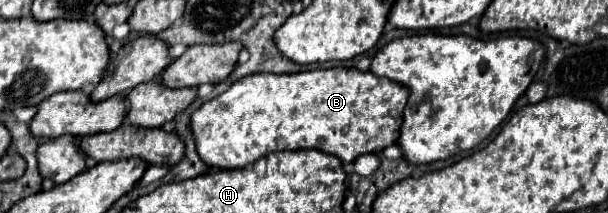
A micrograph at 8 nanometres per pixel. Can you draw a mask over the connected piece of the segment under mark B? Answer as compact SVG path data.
M334 67L314 69L292 75L256 73L238 79L228 91L206 101L190 117L190 131L194 135L200 159L214 169L238 169L254 163L270 151L284 149L320 149L338 157L342 163L352 163L366 153L378 153L396 143L402 123L402 111L408 99L408 89L372 75L370 71Z

